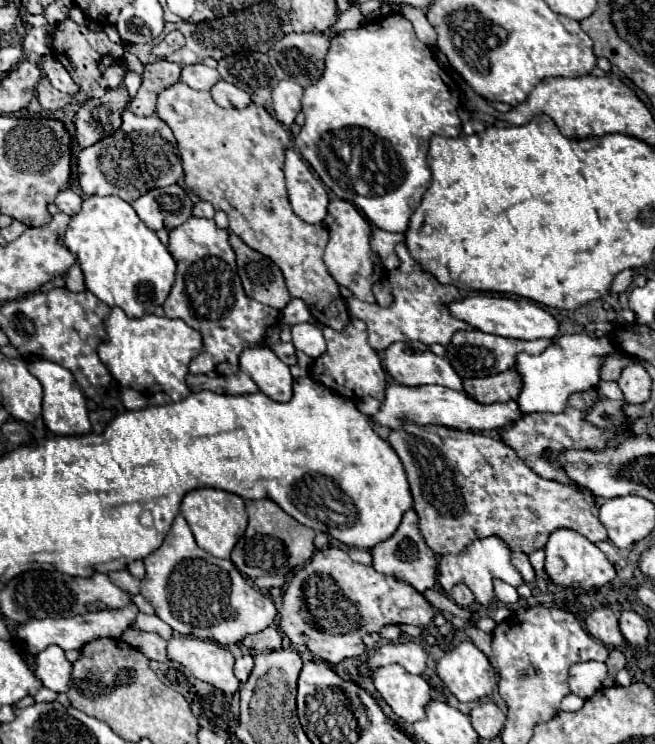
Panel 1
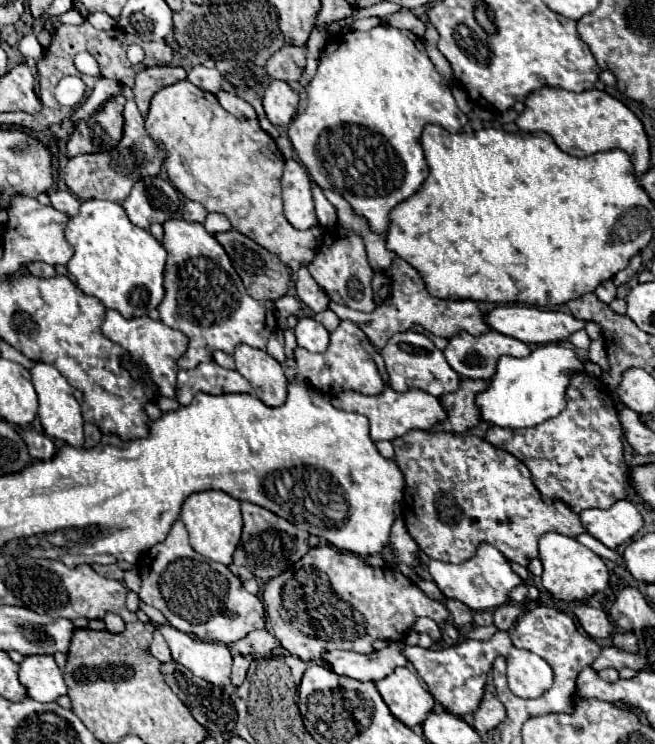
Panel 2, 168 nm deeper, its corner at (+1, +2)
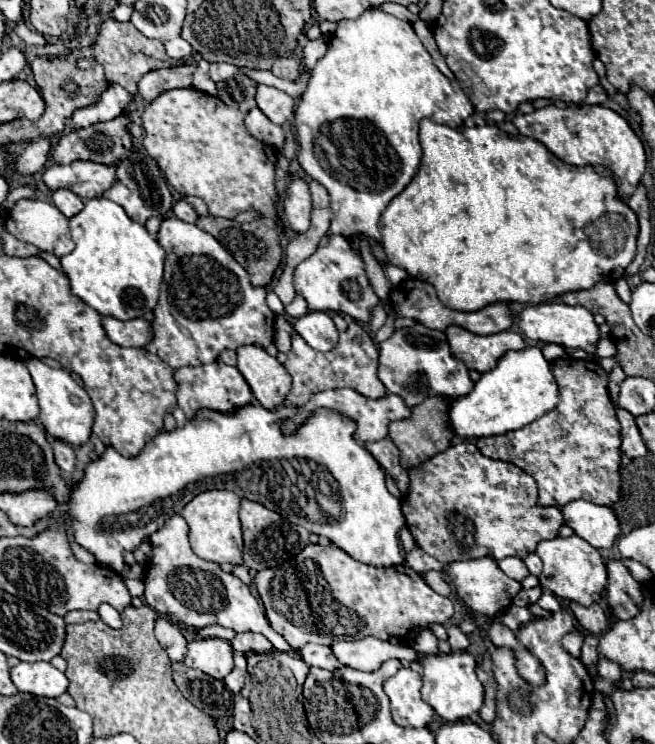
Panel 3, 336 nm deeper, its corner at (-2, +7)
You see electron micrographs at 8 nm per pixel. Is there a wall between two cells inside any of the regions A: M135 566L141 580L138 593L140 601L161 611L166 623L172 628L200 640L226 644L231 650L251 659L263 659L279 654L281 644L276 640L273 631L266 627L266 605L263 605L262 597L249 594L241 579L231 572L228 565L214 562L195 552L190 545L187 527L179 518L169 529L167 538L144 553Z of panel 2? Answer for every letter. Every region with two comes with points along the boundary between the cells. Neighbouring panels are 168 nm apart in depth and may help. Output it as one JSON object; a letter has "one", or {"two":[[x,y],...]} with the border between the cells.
{"A":{"two":[[266,627],[249,631],[229,646]]}}

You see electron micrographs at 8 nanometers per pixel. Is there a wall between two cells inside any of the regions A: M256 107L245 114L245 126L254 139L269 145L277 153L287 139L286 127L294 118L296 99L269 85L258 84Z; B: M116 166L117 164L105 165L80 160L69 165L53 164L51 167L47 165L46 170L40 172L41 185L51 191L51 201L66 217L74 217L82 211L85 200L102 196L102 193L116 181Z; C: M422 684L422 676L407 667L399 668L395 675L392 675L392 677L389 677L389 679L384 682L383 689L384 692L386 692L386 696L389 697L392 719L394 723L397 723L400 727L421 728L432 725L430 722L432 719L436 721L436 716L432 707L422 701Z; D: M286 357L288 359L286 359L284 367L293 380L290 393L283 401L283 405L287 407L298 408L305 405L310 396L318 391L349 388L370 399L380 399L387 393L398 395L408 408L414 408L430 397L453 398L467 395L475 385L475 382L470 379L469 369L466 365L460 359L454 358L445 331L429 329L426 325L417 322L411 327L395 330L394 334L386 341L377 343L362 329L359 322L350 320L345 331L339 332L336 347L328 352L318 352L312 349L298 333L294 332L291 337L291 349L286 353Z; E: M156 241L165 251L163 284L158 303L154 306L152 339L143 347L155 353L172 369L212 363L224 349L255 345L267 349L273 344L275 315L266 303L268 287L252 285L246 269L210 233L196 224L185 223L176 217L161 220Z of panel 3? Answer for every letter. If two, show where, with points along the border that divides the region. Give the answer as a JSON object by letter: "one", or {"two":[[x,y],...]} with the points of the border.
{"A":{"two":[[256,106],[274,123],[285,127]]},"B":{"two":[[51,192],[58,188],[67,188],[84,200]]},"C":"one","D":{"two":[[377,343],[378,366],[376,374],[387,392]]},"E":"one"}

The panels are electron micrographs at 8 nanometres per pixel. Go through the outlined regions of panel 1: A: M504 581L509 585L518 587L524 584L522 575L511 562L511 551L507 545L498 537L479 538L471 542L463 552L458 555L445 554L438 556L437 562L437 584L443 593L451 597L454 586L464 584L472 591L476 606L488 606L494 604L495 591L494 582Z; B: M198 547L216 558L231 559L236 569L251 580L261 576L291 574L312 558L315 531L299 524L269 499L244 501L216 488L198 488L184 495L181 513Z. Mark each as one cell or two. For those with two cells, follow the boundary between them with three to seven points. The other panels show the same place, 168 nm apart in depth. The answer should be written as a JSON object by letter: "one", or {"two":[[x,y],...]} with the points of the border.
{"A":"one","B":{"two":[[245,501],[244,508],[247,522],[244,532],[231,549],[231,558]]}}

